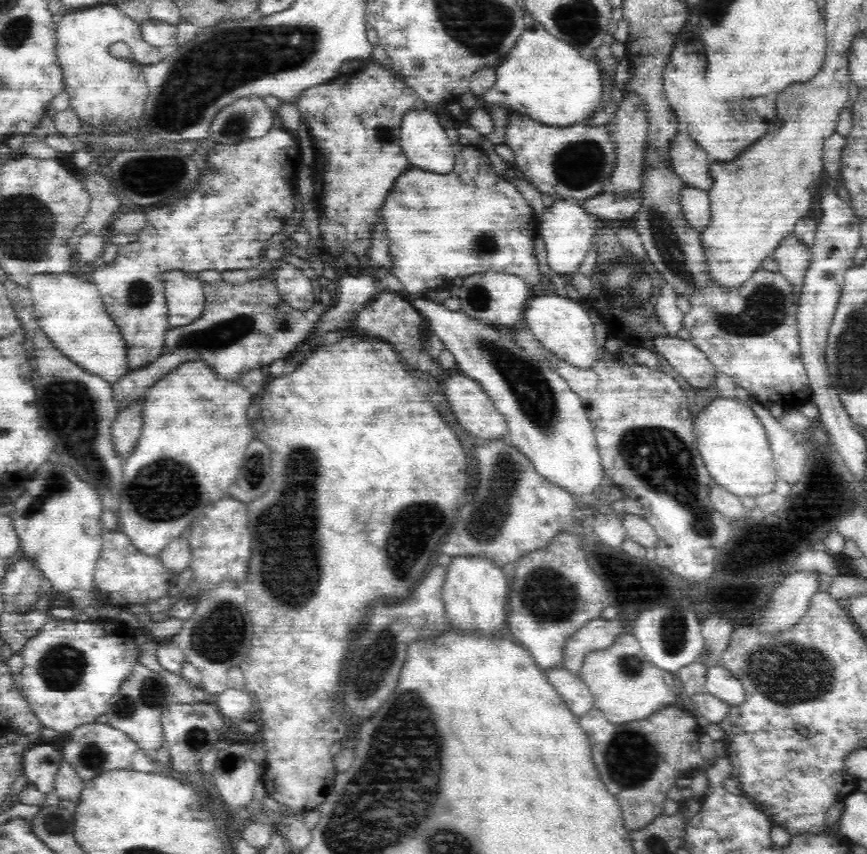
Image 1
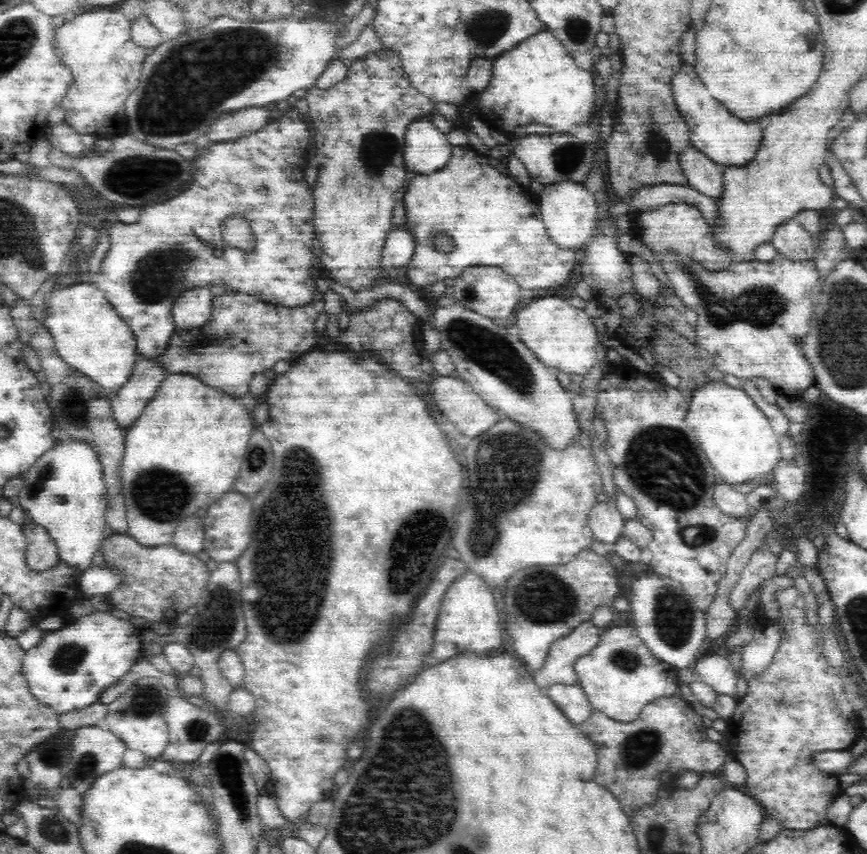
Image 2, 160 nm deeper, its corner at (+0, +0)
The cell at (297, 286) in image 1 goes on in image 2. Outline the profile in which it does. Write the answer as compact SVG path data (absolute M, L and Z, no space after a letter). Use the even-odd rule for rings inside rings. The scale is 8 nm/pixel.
M291 107L287 113L268 122L263 129L260 129L258 133L254 133L251 137L239 138L230 142L210 142L209 145L200 148L198 154L195 154L196 160L192 162L194 176L190 186L182 194L171 197L172 200L162 200L162 202L156 202L148 206L148 208L142 208L139 212L140 222L134 224L134 226L115 223L110 228L112 247L110 247L110 251L101 263L100 269L92 274L92 282L108 300L109 306L116 311L116 314L132 331L135 337L137 357L142 357L143 360L155 360L159 354L166 350L168 338L170 338L170 334L176 327L171 316L172 302L175 302L174 298L179 294L181 287L191 286L190 284L203 284L211 287L212 283L225 283L231 285L234 290L237 289L252 294L259 300L273 303L280 307L288 307L289 309L298 306L305 308L314 300L314 280L311 278L312 276L308 276L312 269L310 266L314 263L314 260L310 260L310 258L313 258L313 254L310 252L312 244L308 244L308 240L313 242L314 239L312 236L313 224L312 220L310 220L312 218L312 204L314 204L314 200L312 200L312 194L308 194L308 188L303 181L304 166L306 166L304 164L306 162L304 153L307 147L307 137L310 136L307 129L308 127L299 120L296 109ZM228 216L240 216L240 218L248 220L248 224L252 224L251 232L254 242L248 249L233 248L224 241L222 234L220 234L220 224Z

